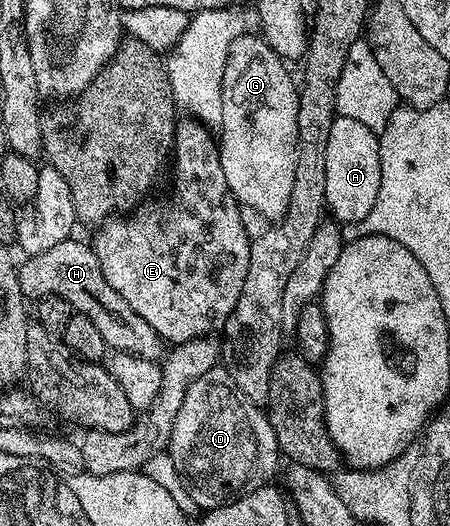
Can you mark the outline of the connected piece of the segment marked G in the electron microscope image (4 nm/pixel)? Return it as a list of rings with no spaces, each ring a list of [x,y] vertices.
[[[246,34],[231,46],[221,87],[223,118],[217,141],[229,192],[242,207],[259,212],[269,222],[286,214],[298,161],[300,89],[286,68],[286,63],[260,35]]]

